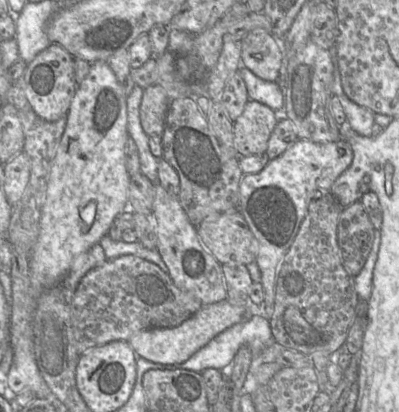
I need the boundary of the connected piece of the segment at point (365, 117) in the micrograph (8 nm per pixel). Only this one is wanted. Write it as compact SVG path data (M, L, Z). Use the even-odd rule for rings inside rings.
M332 46L328 50L334 66L332 94L336 95L341 102L346 115L346 125L355 133L369 137L372 134L372 126L375 123L374 113L363 106L359 106L344 93L340 79L337 48Z

